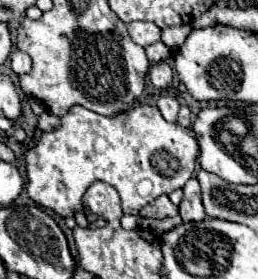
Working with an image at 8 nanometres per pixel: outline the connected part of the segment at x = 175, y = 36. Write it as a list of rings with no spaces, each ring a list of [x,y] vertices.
[[[190,24],[168,26],[162,30],[162,42],[170,48],[170,52],[176,52],[184,44],[184,38],[190,34],[190,30],[192,30]]]

